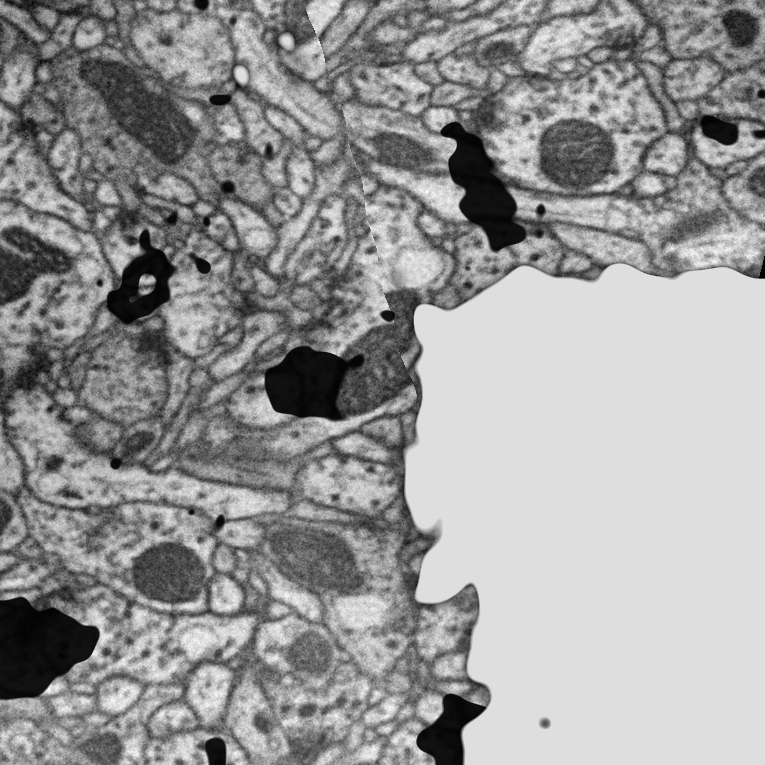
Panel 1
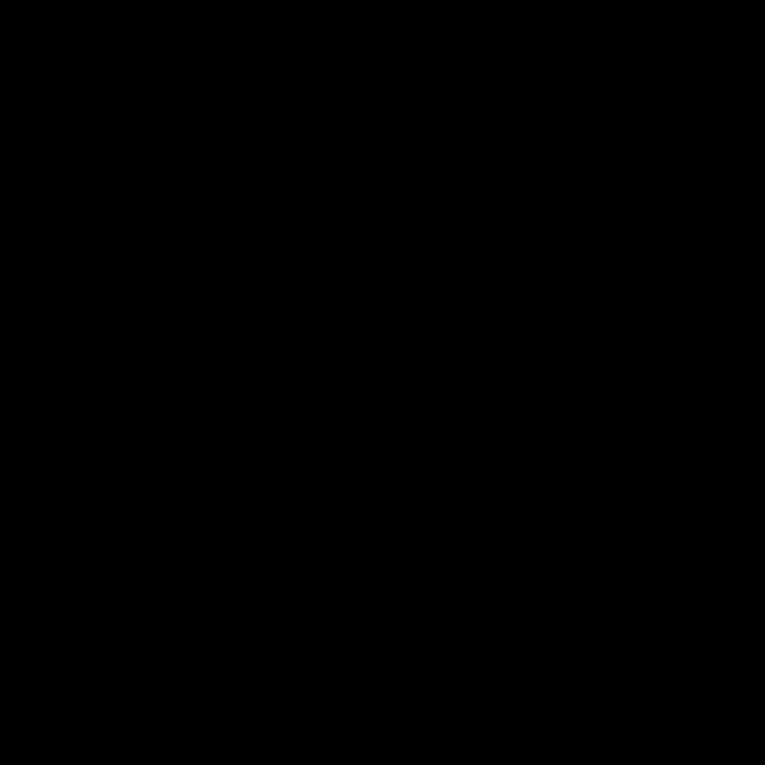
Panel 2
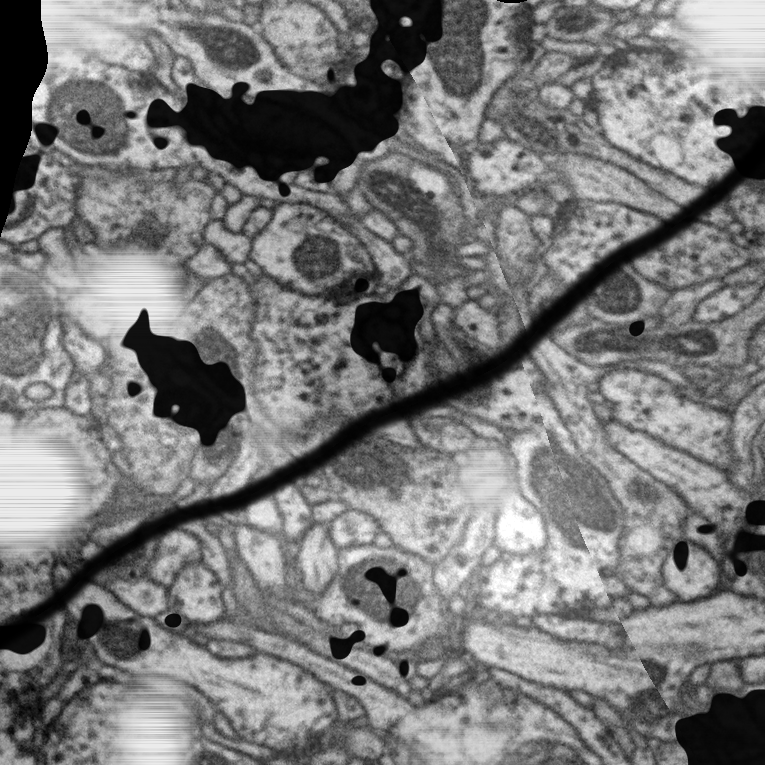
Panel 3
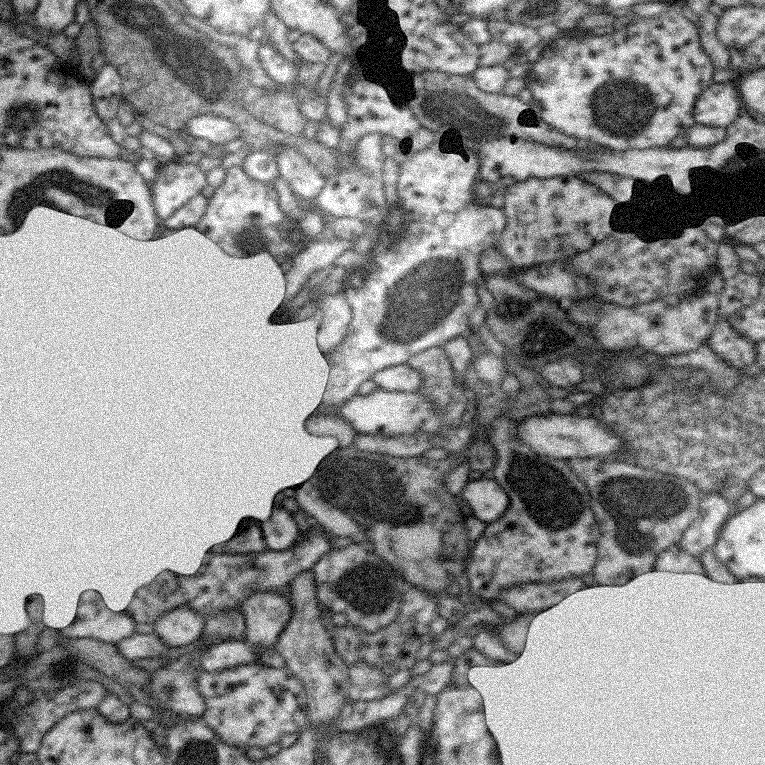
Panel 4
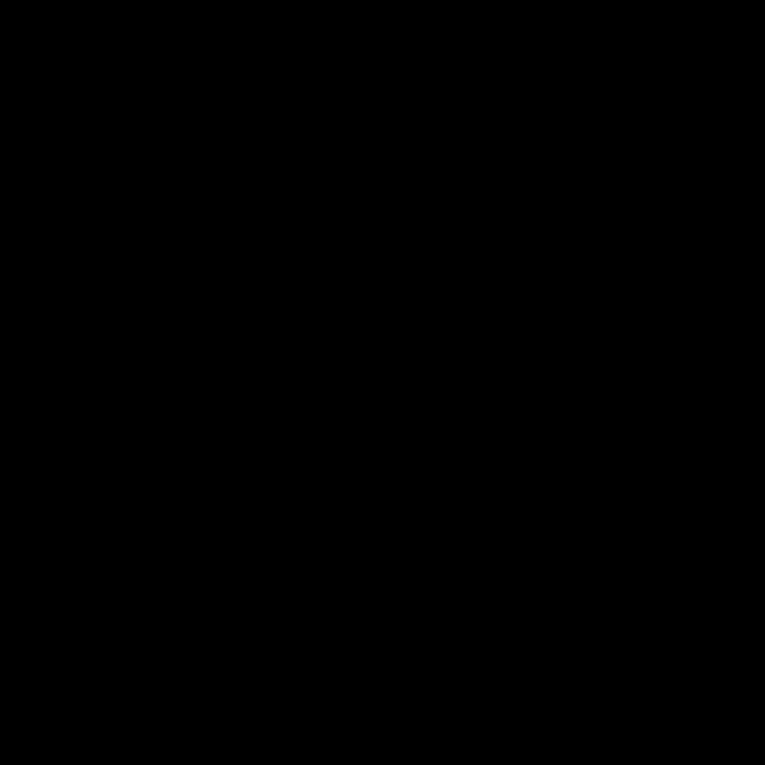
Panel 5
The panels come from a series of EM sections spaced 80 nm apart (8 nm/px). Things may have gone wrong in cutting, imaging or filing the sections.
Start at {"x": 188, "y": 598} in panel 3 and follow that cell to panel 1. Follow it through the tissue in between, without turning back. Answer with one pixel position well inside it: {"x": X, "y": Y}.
{"x": 117, "y": 696}

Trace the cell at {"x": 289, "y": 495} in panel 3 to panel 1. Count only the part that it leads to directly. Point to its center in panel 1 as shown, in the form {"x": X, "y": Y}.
{"x": 225, "y": 596}

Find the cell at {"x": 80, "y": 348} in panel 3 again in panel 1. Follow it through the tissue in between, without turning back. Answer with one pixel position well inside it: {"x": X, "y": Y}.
{"x": 4, "y": 468}

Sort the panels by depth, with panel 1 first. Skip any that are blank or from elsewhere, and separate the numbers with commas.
1, 4, 3

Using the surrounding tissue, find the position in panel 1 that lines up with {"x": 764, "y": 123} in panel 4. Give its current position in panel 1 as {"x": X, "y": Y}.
{"x": 713, "y": 174}

